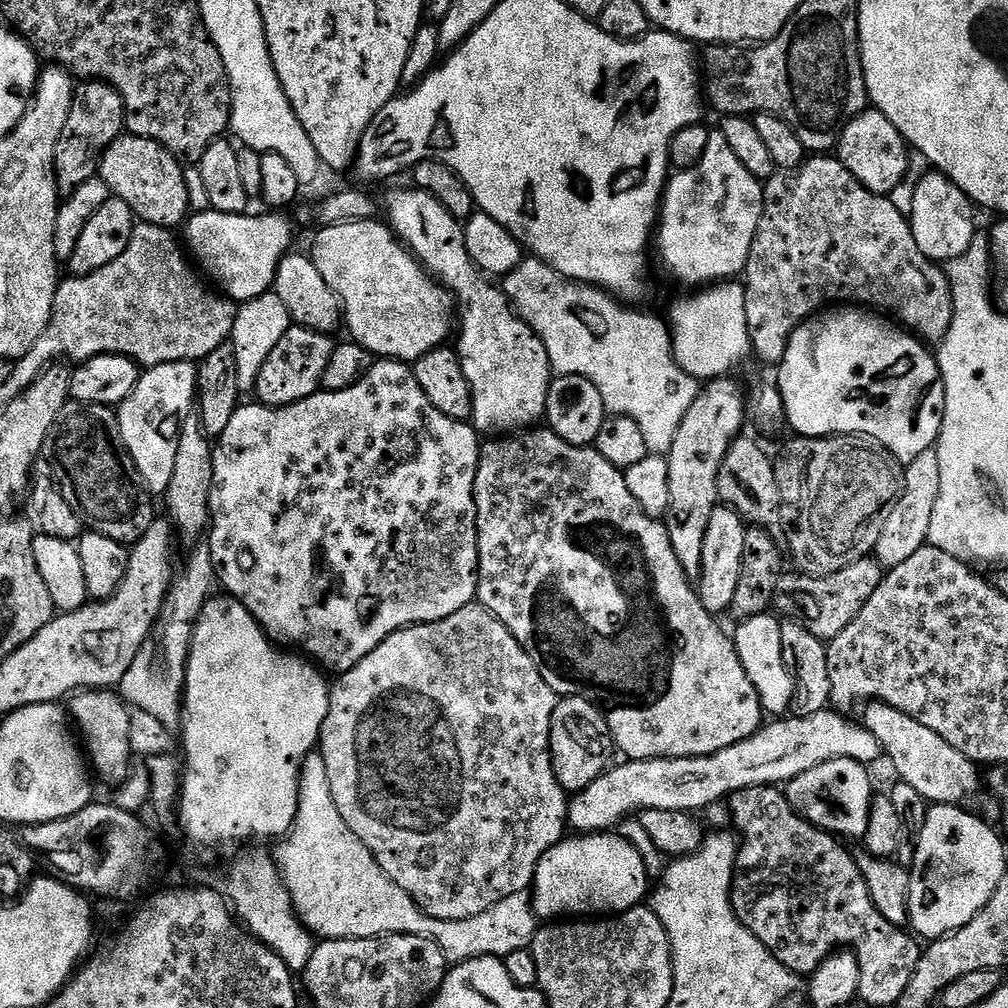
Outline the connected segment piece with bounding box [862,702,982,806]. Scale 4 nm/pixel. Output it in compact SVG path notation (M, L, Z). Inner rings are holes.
M872 702L862 717L864 727L878 738L881 753L892 763L892 768L897 772L903 783L914 786L922 798L938 804L963 805L967 796L972 796L982 788L982 772L975 760L968 760L966 754L954 750L946 738L934 734L927 726L922 726L910 714L902 714L902 710L894 710L889 704Z

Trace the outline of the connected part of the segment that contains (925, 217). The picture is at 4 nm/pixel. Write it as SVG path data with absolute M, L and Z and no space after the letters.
M929 170L916 181L914 190L914 202L910 213L910 223L914 230L914 242L918 242L918 250L926 254L928 260L937 262L947 262L966 254L966 250L972 245L972 239L977 236L976 212L977 209L972 203L972 199L967 196L950 178L946 178L941 172Z

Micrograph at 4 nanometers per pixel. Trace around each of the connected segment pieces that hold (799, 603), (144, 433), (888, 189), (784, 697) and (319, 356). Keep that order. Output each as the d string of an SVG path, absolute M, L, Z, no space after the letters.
M865 558L829 576L784 574L777 584L776 593L773 594L771 607L781 617L797 620L799 624L806 626L806 630L810 630L814 638L830 642L838 634L842 634L842 630L846 630L846 626L850 626L854 618L858 618L858 610L862 610L862 606L870 602L874 590L878 590L884 578L884 573L885 569L877 559Z
M179 360L173 364L159 364L156 368L149 368L141 375L136 388L126 397L124 403L119 405L118 419L122 442L126 442L126 450L130 450L130 458L134 458L138 474L142 474L142 482L153 497L163 497L164 491L170 486L170 478L174 475L174 457L178 455L180 427L187 416L193 415L194 405L198 400L197 371L197 365L191 360Z
M865 110L857 114L842 130L838 145L838 159L866 190L879 196L891 197L894 186L902 182L909 175L908 157L909 145L904 135L886 118L886 114L875 110Z
M765 614L739 621L735 625L736 632L734 631L738 658L742 658L742 667L746 669L746 675L749 676L750 682L754 682L754 690L758 690L760 705L764 707L765 713L772 718L787 717L791 713L792 699L794 698L794 682L790 678L790 670L786 670L786 662L782 658L782 630L780 626L781 621L775 615Z
M299 326L288 328L282 342L274 346L270 358L266 360L266 366L258 374L254 389L255 399L268 408L285 408L321 391L322 376L326 374L330 356L336 350L332 339L326 332L315 332Z

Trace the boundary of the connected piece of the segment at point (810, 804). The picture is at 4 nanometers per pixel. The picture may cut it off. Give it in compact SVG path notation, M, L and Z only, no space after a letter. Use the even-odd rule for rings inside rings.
M838 758L822 766L814 766L814 770L806 770L806 774L798 774L798 778L788 781L786 795L796 813L815 828L831 832L840 838L845 838L844 836L863 838L874 795L868 772L869 769L865 765L846 758Z

